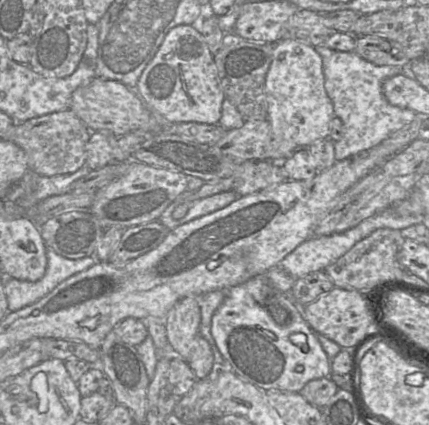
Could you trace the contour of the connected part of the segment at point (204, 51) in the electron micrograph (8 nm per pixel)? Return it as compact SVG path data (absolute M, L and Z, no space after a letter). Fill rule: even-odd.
M189 24L178 25L169 30L155 56L142 72L135 91L144 104L163 116L168 124L218 124L225 99L214 54L202 33Z

